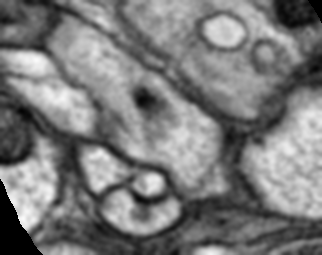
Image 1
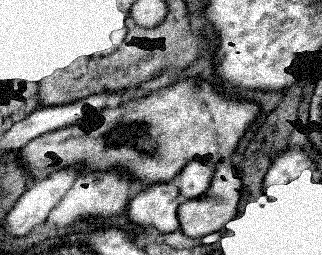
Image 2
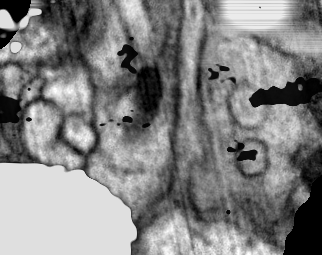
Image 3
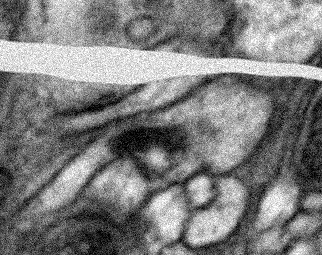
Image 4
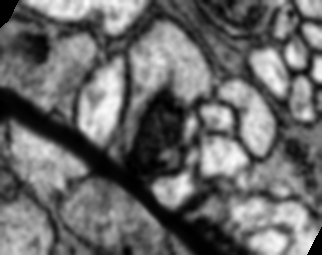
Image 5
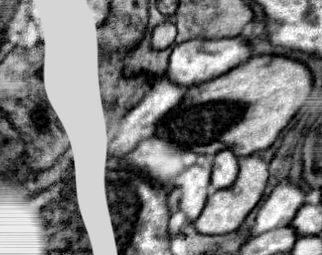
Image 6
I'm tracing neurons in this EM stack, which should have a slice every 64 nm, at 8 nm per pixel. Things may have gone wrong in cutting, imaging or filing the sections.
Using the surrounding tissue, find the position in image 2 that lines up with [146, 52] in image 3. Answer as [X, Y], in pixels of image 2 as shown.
[96, 150]

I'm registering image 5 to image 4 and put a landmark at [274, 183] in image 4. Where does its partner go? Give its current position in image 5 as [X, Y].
[243, 56]

